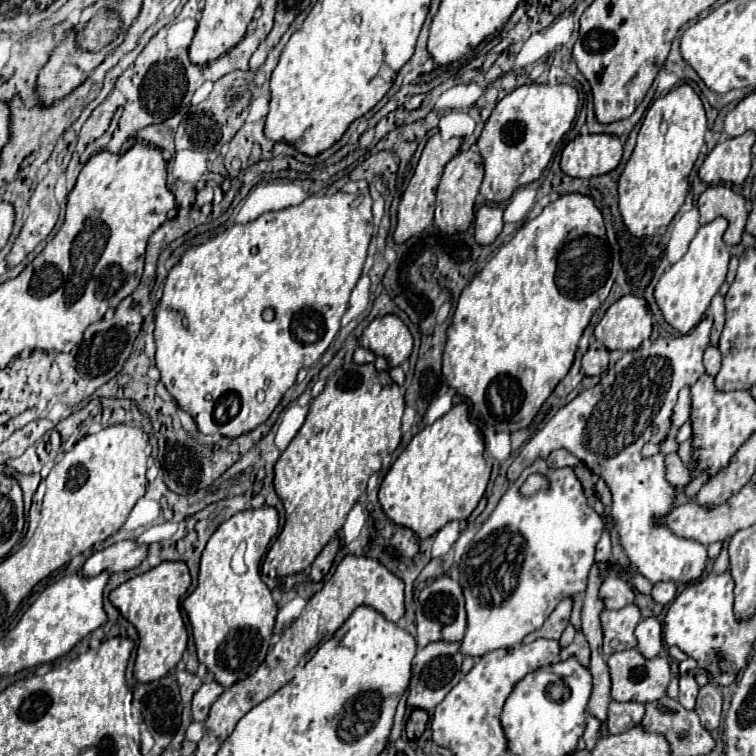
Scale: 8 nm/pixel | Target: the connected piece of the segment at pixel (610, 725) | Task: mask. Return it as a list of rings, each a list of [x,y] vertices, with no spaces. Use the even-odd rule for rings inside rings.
[[[609,701],[609,713],[607,713],[607,733],[609,735],[619,735],[635,725],[639,725],[639,721],[643,719],[645,707],[641,703],[617,703],[617,701]]]

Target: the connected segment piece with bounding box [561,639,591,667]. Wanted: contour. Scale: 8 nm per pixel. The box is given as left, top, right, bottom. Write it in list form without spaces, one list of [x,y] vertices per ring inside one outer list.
[[[577,639],[577,641],[573,641],[571,645],[567,645],[565,649],[561,649],[561,659],[567,659],[569,655],[573,655],[573,657],[577,657],[577,661],[583,665],[583,667],[587,667],[589,665],[589,655],[591,655],[591,649],[589,649],[589,643],[585,641],[585,639]]]

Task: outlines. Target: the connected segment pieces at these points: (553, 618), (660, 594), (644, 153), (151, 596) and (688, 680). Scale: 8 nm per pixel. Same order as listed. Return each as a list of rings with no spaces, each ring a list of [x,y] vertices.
[[[567,597],[567,599],[563,599],[563,601],[555,607],[555,611],[547,617],[545,625],[543,625],[541,629],[537,629],[537,631],[529,633],[529,635],[523,639],[523,643],[531,643],[531,641],[535,641],[535,639],[539,639],[539,637],[559,639],[559,637],[561,637],[561,633],[563,633],[563,629],[569,625],[571,609],[573,609],[573,601],[571,601],[569,597]]]
[[[661,581],[651,589],[651,597],[661,605],[669,605],[675,599],[675,595],[677,595],[677,587],[673,581]]]
[[[679,85],[671,89],[665,97],[659,97],[649,111],[645,113],[645,119],[641,123],[639,135],[637,135],[637,145],[619,177],[619,211],[621,219],[627,227],[627,231],[633,237],[649,237],[661,227],[667,227],[675,213],[681,209],[685,195],[689,191],[689,173],[701,153],[703,147],[703,135],[707,131],[707,119],[705,119],[705,109],[699,99],[699,95],[689,87],[689,85]]]
[[[163,561],[151,571],[121,583],[109,593],[109,601],[113,603],[113,607],[117,607],[139,633],[139,649],[133,669],[137,681],[149,683],[165,677],[183,657],[187,649],[187,629],[181,617],[179,599],[185,595],[189,585],[191,575],[183,561]]]
[[[681,675],[679,679],[679,703],[685,709],[695,709],[695,699],[697,699],[699,685],[693,675]]]

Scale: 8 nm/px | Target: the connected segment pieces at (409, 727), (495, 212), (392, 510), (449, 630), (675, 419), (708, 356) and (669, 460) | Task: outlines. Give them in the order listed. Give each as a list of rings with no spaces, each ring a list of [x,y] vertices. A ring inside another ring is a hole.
[[[413,709],[411,715],[409,715],[409,719],[407,719],[407,723],[405,723],[405,733],[407,733],[407,737],[409,737],[409,739],[417,739],[417,737],[425,731],[427,719],[429,719],[427,711],[423,711],[423,709]]]
[[[483,205],[475,213],[475,241],[479,245],[491,245],[503,229],[503,211],[499,207]]]
[[[459,403],[453,405],[449,413],[445,413],[441,419],[437,419],[433,425],[427,425],[421,429],[411,443],[405,447],[405,451],[397,457],[397,461],[391,465],[387,475],[381,481],[379,487],[379,503],[385,511],[385,515],[397,523],[399,527],[407,527],[415,531],[419,537],[427,539],[435,535],[445,523],[453,519],[467,519],[473,509],[477,507],[479,499],[483,497],[487,483],[489,483],[491,467],[487,465],[483,457],[483,435],[481,431],[469,421],[467,405]]]
[[[439,577],[431,585],[423,587],[417,597],[415,623],[417,623],[415,639],[419,649],[423,649],[433,641],[447,641],[447,643],[461,641],[467,629],[467,613],[465,613],[465,599],[459,581],[453,581],[451,577]]]
[[[683,387],[681,393],[679,393],[679,399],[677,399],[677,405],[673,409],[673,417],[671,417],[671,427],[681,427],[689,413],[687,413],[687,397],[689,397],[689,387]]]
[[[709,345],[709,349],[703,355],[703,363],[705,363],[705,371],[709,375],[717,375],[721,369],[721,353],[715,345]]]
[[[667,453],[665,457],[665,467],[667,467],[667,481],[675,487],[685,487],[691,481],[689,469],[685,467],[685,463],[679,459],[677,453]]]

